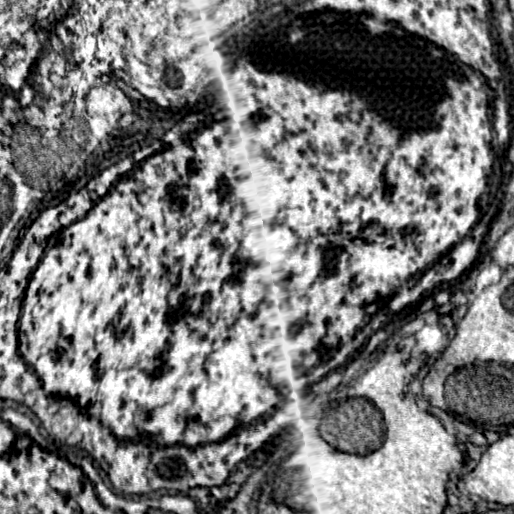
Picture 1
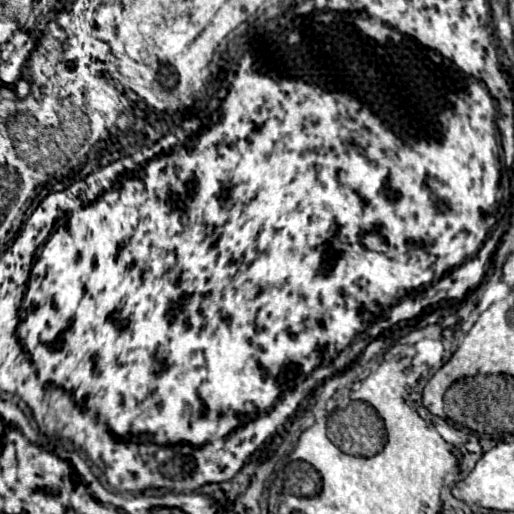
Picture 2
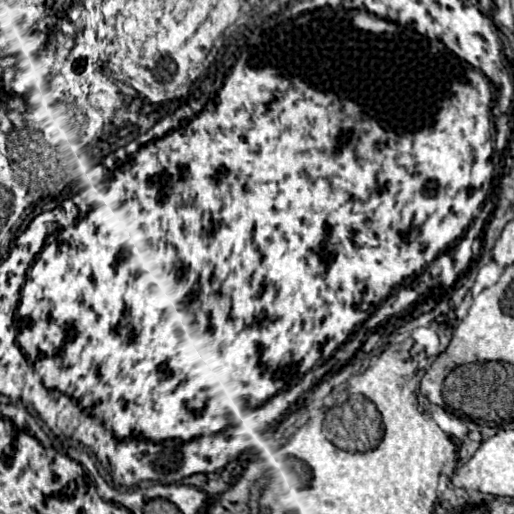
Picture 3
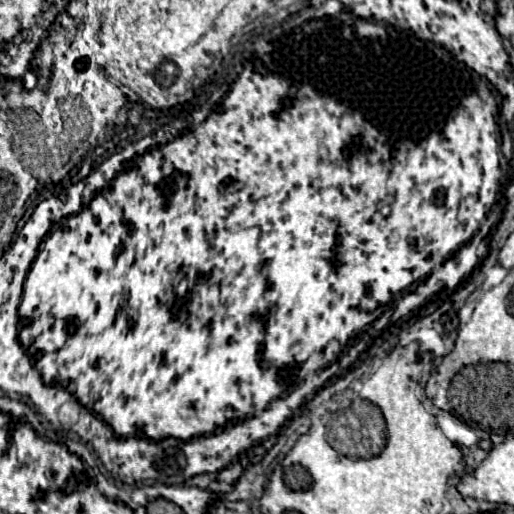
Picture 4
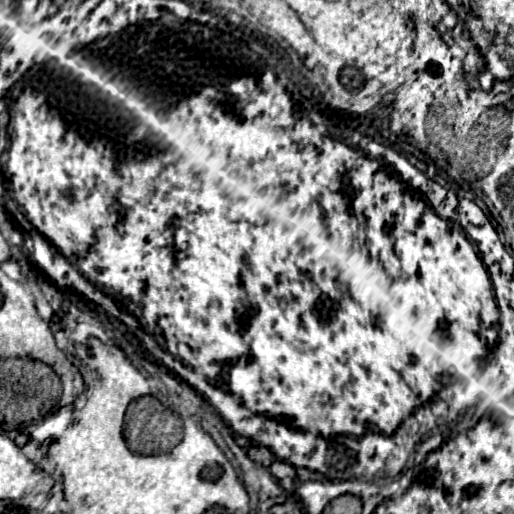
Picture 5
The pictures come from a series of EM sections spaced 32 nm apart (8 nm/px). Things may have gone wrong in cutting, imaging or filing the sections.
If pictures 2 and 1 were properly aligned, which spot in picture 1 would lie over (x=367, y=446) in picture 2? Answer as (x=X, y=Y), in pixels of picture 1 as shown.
(x=365, y=442)

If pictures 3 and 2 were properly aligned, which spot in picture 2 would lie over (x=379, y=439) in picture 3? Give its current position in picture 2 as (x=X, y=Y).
(x=382, y=444)

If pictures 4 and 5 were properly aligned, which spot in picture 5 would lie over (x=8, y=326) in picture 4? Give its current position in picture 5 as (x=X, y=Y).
(x=509, y=329)

